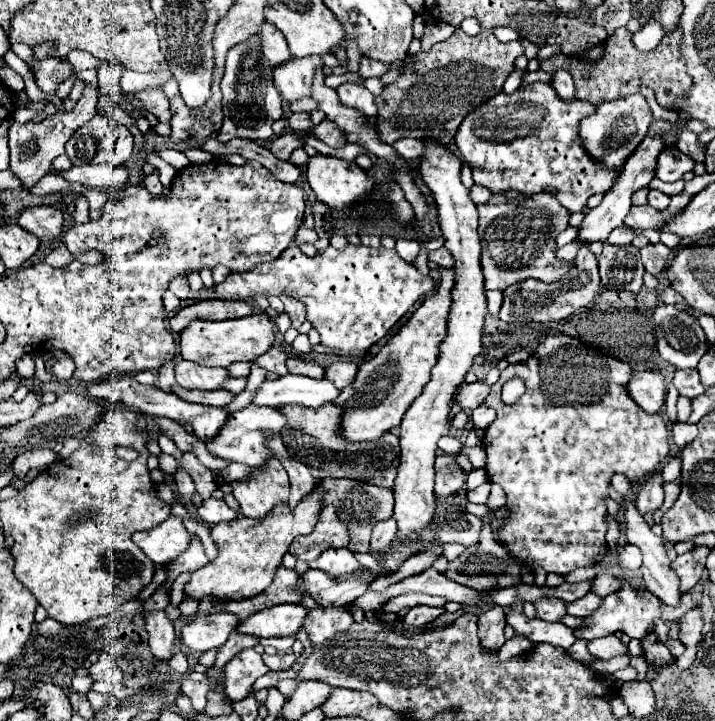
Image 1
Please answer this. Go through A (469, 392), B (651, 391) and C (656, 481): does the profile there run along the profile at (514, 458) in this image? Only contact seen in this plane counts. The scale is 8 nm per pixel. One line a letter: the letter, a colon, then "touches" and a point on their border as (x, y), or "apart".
A: touches (487, 394)
B: touches (635, 401)
C: touches (649, 475)

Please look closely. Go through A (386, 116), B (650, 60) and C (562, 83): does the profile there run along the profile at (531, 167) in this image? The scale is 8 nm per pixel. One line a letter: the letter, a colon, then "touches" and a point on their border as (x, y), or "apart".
A: touches (472, 111)
B: touches (585, 100)
C: touches (559, 95)

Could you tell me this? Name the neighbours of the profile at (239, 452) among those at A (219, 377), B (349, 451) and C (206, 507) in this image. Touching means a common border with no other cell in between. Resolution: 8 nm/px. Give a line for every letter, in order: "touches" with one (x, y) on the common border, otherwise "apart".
A: apart
B: touches (284, 419)
C: apart

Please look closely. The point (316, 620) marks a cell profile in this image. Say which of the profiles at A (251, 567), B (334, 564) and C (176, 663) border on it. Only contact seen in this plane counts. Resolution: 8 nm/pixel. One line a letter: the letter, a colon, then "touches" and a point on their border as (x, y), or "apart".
A: apart
B: apart
C: apart

